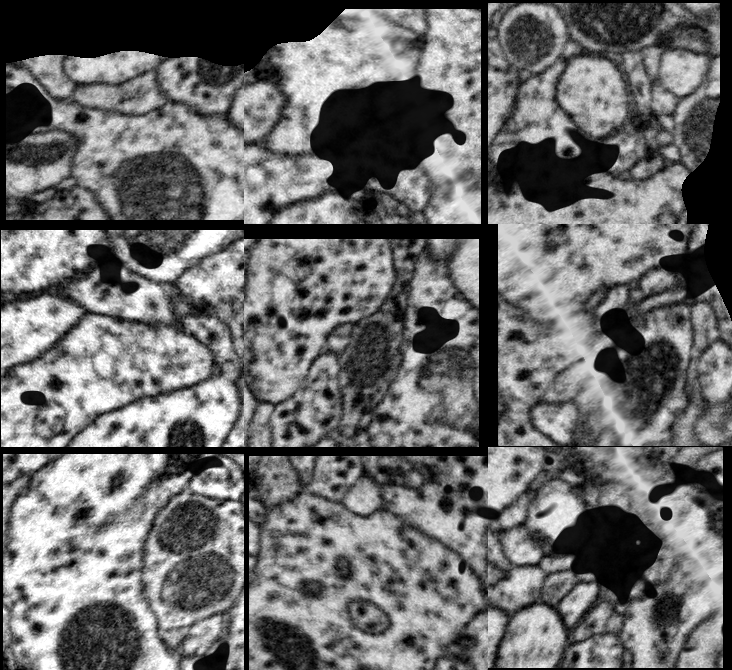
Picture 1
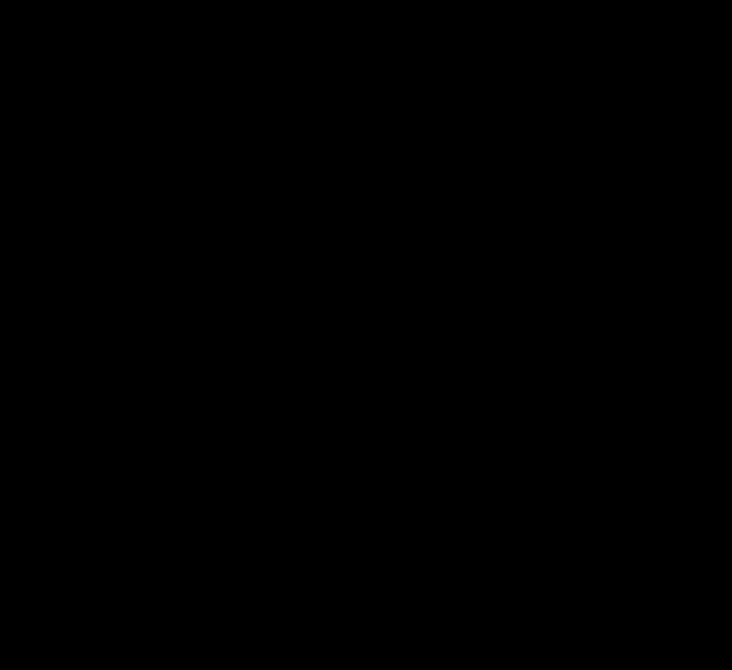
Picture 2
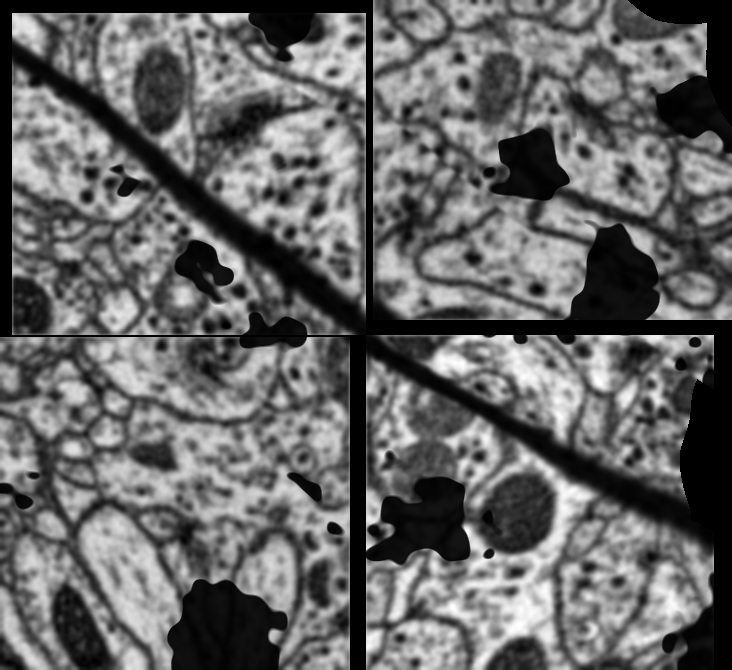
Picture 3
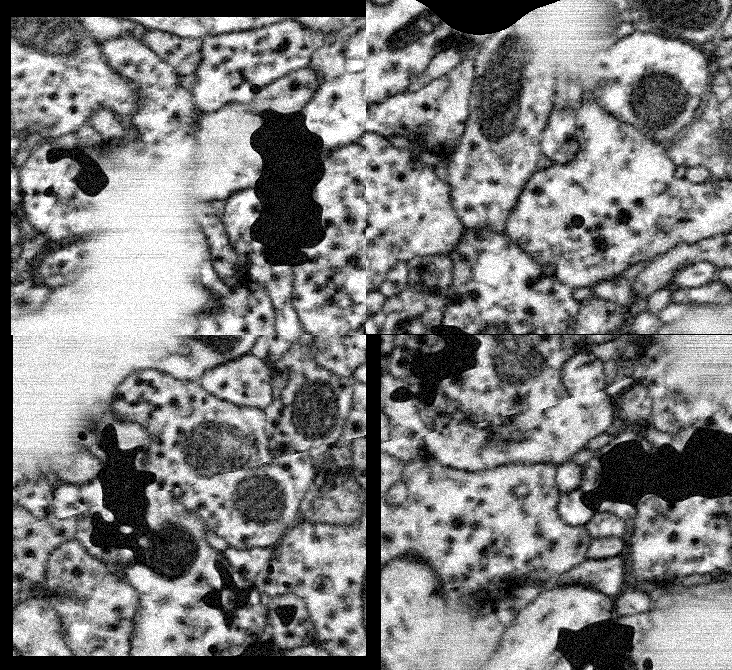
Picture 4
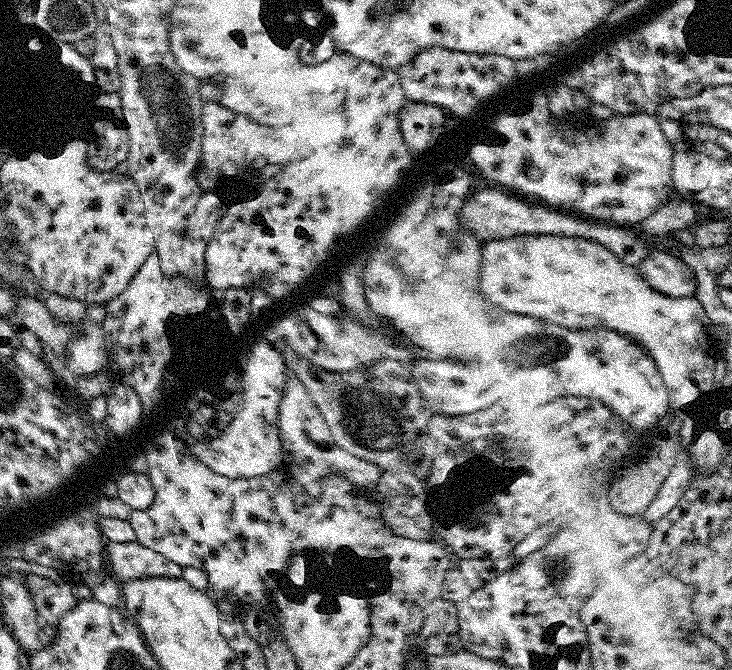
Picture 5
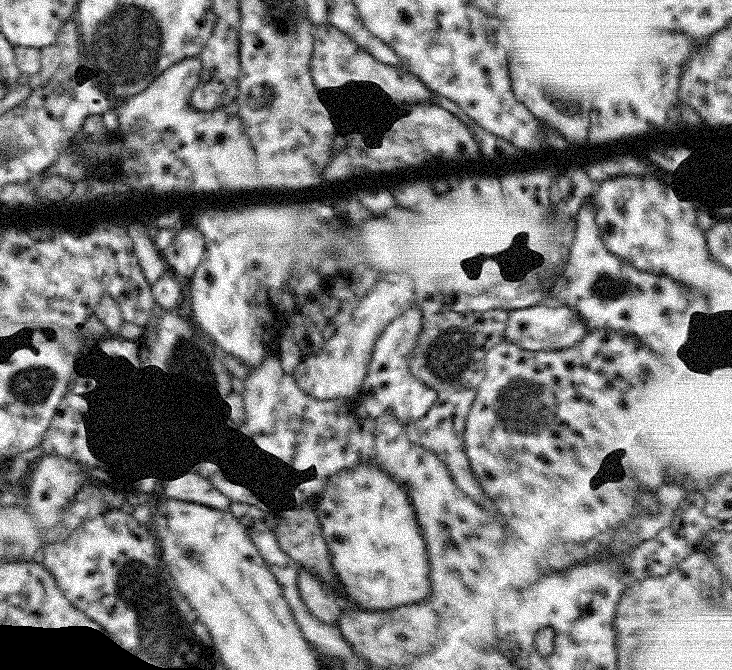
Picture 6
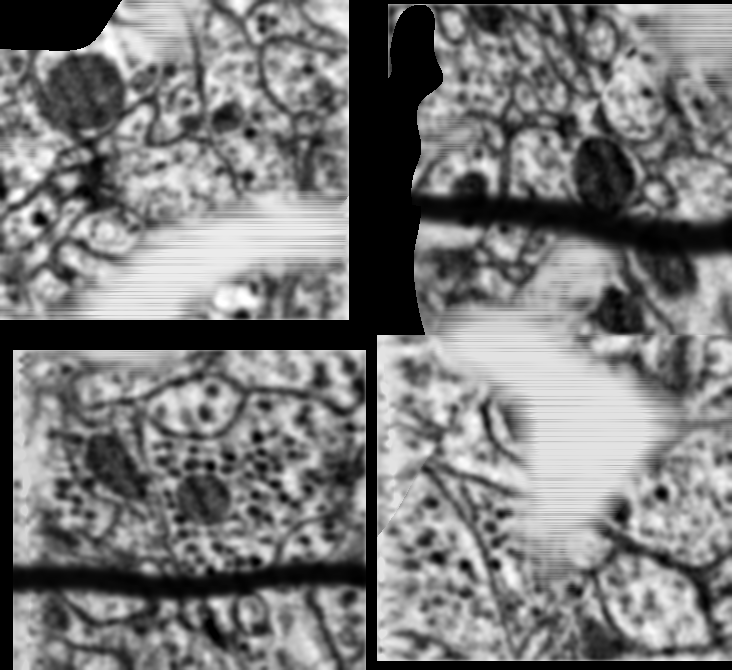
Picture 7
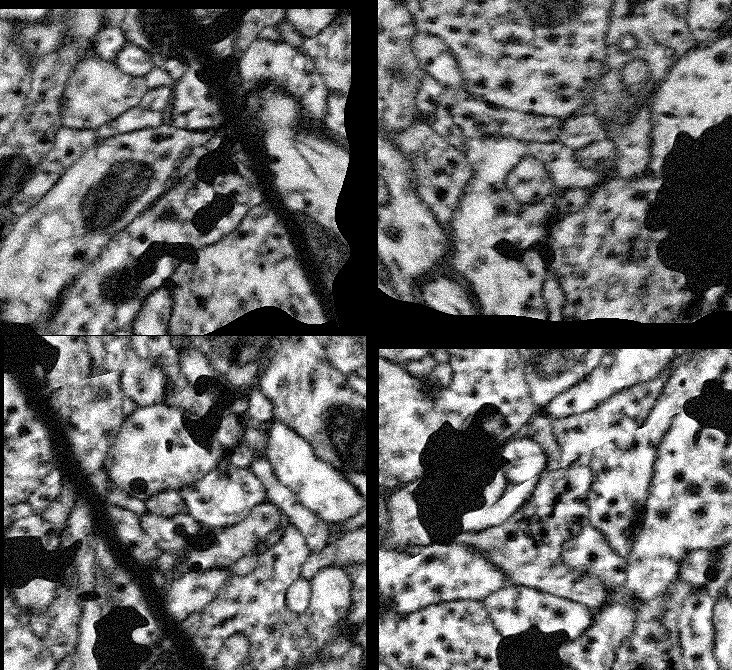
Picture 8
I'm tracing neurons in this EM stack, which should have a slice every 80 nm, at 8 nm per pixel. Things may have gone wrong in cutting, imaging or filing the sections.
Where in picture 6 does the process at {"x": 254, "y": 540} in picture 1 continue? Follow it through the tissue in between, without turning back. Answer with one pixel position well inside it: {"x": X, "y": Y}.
{"x": 542, "y": 415}

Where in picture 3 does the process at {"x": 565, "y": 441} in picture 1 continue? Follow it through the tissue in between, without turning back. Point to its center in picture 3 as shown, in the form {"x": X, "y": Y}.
{"x": 117, "y": 312}

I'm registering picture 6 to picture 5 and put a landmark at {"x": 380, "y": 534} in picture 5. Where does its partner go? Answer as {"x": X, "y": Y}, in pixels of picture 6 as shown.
{"x": 422, "y": 474}

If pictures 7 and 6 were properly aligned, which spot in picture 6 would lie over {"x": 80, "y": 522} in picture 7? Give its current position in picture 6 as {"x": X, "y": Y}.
{"x": 393, "y": 410}

